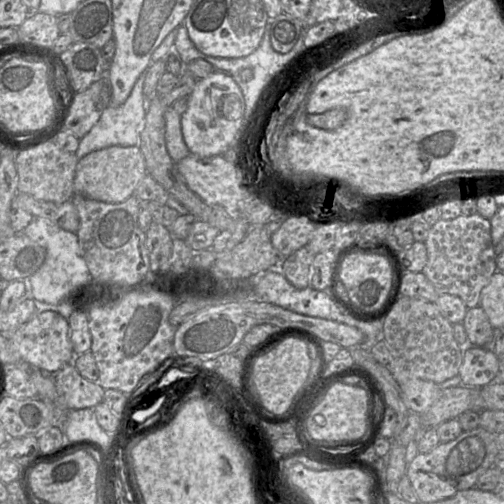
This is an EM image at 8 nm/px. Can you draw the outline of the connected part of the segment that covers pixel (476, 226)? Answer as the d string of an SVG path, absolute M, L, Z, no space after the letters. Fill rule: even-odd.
M479 213L459 215L451 220L439 219L429 229L424 241L427 263L421 271L434 285L439 295L460 297L468 308L480 305L480 294L491 276L498 271L490 220Z

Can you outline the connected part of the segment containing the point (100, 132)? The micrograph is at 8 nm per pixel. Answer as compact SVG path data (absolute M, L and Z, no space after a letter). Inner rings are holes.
M146 70L137 79L129 97L120 106L111 106L103 111L100 119L90 131L80 139L79 147L75 152L78 160L85 155L110 146L139 146L141 132L145 125L147 99L143 93L143 86L146 79Z

